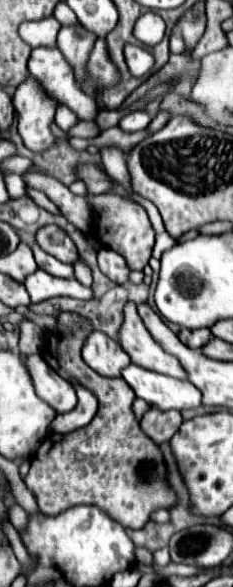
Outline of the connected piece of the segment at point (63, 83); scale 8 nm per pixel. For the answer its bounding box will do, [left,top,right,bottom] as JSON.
[29,46,99,120]

